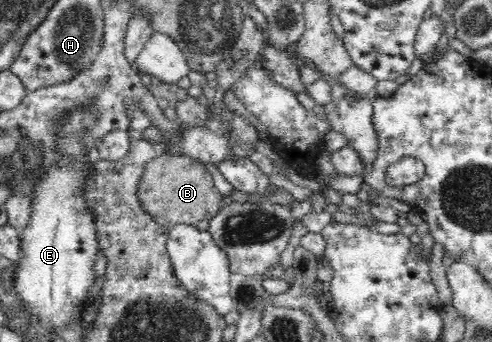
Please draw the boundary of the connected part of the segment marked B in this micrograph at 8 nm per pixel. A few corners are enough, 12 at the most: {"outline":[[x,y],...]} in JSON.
{"outline":[[153,158],[140,200],[161,226],[197,224],[223,209],[206,165]]}

